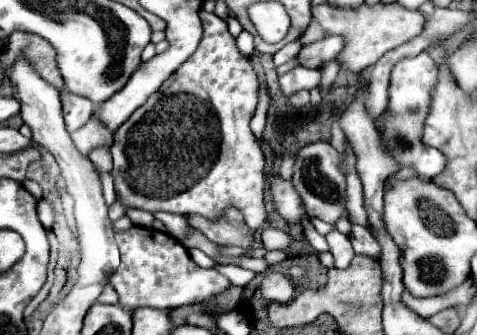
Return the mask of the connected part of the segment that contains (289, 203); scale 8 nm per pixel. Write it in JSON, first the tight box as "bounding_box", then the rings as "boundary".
{"bounding_box":[271,177,303,223],"boundary":[[[275,177],[271,181],[271,189],[273,189],[273,205],[277,205],[279,215],[287,221],[295,221],[301,223],[301,213],[303,213],[303,201],[297,195],[297,191],[293,189],[291,181],[283,181],[281,177]]]}

